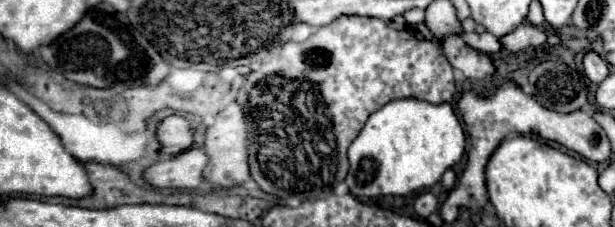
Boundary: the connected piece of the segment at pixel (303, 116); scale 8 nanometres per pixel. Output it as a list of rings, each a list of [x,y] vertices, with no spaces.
[[[340,16],[334,22],[318,28],[316,34],[312,34],[308,40],[304,42],[286,42],[280,50],[280,54],[276,58],[272,58],[270,62],[262,64],[260,70],[248,74],[246,84],[242,88],[242,92],[238,94],[238,102],[244,108],[244,116],[248,120],[248,150],[250,150],[250,174],[252,178],[258,182],[258,186],[268,192],[274,194],[278,198],[288,198],[288,196],[296,196],[300,200],[320,200],[320,198],[328,198],[330,194],[334,194],[336,186],[344,182],[346,174],[348,174],[348,146],[352,144],[352,140],[360,134],[360,130],[364,128],[368,116],[376,110],[380,110],[384,104],[392,102],[392,100],[400,100],[400,98],[416,98],[416,100],[426,100],[432,104],[442,104],[442,102],[450,102],[454,98],[456,86],[454,86],[454,74],[452,74],[452,66],[448,62],[448,58],[444,56],[442,48],[434,42],[428,40],[418,40],[414,36],[414,30],[394,30],[390,28],[384,20],[376,20],[376,18],[362,18],[362,16]]]

